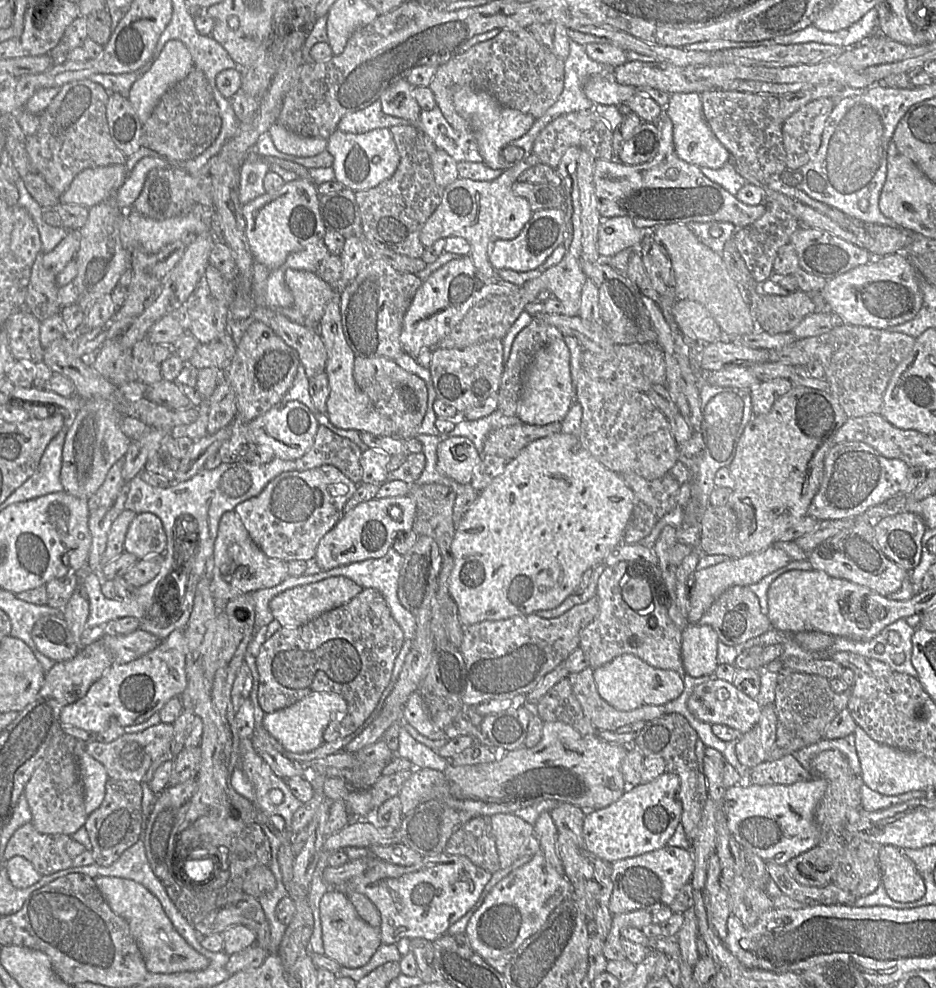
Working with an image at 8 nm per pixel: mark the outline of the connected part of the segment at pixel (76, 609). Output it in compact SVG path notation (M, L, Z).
M77 589L68 600L66 606L62 609L62 614L73 634L79 650L95 638L102 636L106 631L102 630L102 628L91 629L87 627L89 602L85 595L79 593L79 589Z

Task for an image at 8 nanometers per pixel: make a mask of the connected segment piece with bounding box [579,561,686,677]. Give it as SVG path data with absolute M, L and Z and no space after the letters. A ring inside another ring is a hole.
M620 561L604 569L598 578L596 587L599 612L581 632L579 646L584 650L590 662L589 667L593 669L605 665L622 654L633 654L655 668L674 670L684 677L686 671L681 656L682 631L668 614L666 598L661 600L654 597L652 611L641 615L630 608L622 597L621 581L623 578L631 579L631 572L634 575L642 567L643 565L638 562ZM651 617L656 618L656 627L651 628L648 625Z

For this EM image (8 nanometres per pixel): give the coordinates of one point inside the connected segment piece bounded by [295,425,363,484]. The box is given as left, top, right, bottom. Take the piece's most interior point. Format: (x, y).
(329, 448)

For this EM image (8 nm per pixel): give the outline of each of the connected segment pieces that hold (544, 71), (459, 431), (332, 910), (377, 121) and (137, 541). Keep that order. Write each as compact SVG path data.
M503 29L493 39L475 44L439 65L428 86L434 94L436 107L441 110L448 123L459 131L466 131L469 125L457 113L453 104L454 86L473 84L474 86L484 88L500 104L530 114L537 120L546 113L561 95L564 88L564 66L564 61L542 46L527 29Z
M500 411L476 420L468 420L461 415L456 419L456 425L448 436L467 437L482 454L484 441L491 431L521 423L523 422L517 415L505 416Z
M329 889L319 905L324 953L340 966L359 968L367 964L382 944L379 928L365 922L357 913L346 894L338 889Z
M376 100L366 108L344 115L337 129L347 133L362 134L377 128L406 124L409 124L407 120L384 113L380 101Z
M140 513L131 522L124 542L124 552L135 555L139 560L151 555L164 554L167 535L161 519L152 513Z

